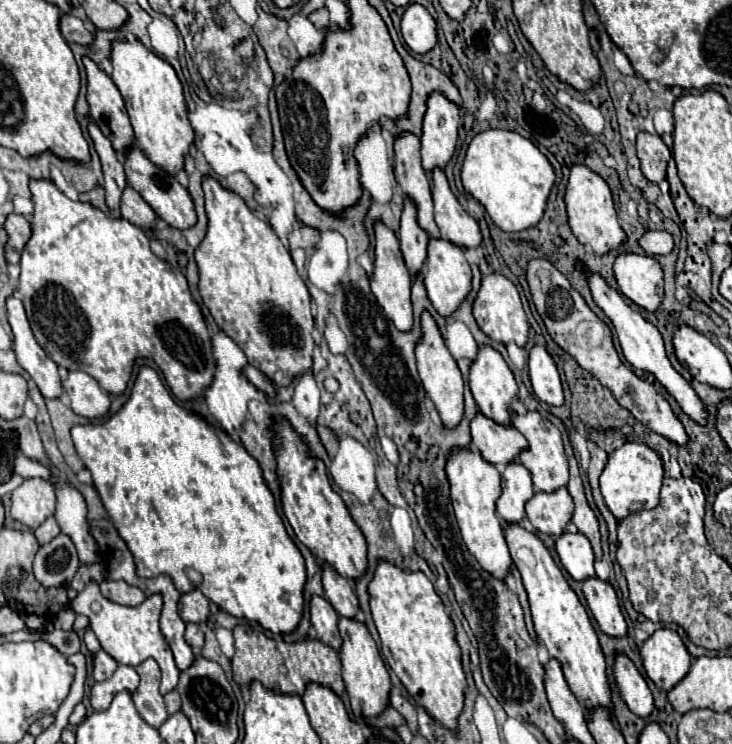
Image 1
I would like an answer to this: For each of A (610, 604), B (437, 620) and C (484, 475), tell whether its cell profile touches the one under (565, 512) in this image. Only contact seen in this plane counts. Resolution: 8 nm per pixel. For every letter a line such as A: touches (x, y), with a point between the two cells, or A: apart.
A: apart
B: apart
C: apart

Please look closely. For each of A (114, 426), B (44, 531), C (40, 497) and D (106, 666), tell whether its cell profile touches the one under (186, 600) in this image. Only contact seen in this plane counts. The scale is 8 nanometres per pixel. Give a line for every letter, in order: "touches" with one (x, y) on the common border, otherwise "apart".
A: touches (205, 596)
B: apart
C: apart
D: apart

